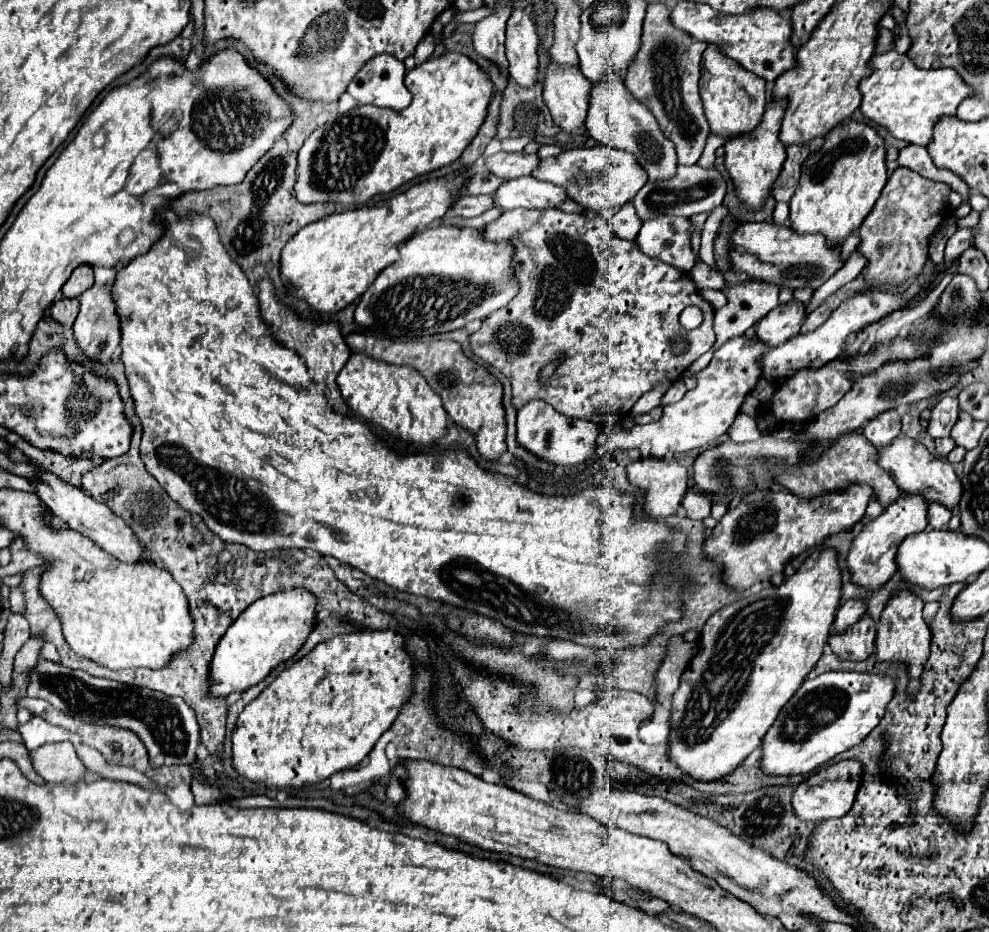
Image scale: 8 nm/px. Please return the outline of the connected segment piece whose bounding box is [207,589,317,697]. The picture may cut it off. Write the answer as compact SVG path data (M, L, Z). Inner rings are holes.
M305 589L275 593L249 605L239 619L231 623L219 639L209 665L209 697L227 697L235 691L245 691L263 681L281 661L293 657L315 625L317 599Z

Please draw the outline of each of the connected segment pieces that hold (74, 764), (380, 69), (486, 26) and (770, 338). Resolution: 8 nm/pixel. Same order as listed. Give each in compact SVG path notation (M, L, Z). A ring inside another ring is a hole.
M69 741L61 743L45 743L37 751L31 753L31 761L35 771L45 779L53 783L61 781L83 781L85 765L75 755L75 749Z
M391 55L369 59L349 83L347 93L357 105L377 105L401 111L411 103L411 93L403 85L405 65Z
M503 9L497 11L485 19L481 19L475 25L475 33L473 33L473 45L475 51L485 57L487 61L495 63L499 67L499 71L509 79L509 71L507 71L507 57L505 57L505 23L511 15L511 9Z
M793 301L777 305L763 319L755 323L755 335L759 341L763 341L773 349L795 337L801 331L803 321L805 321L803 305Z

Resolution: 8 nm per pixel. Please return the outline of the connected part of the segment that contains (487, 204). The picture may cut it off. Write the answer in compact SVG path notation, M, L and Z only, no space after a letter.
M459 195L455 203L449 209L449 215L459 215L459 217L477 217L483 211L491 209L493 201L489 195Z

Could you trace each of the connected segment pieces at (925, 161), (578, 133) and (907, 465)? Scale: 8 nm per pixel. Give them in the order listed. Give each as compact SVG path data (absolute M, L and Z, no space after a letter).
M907 145L907 147L903 147L903 149L899 151L897 163L899 163L899 165L905 165L905 167L909 167L909 169L913 169L913 171L917 171L917 173L923 175L923 177L949 183L949 185L953 187L953 191L963 197L963 201L967 201L969 195L971 195L967 183L965 183L961 177L957 177L957 175L951 173L951 171L937 169L937 167L933 165L933 161L931 161L931 157L929 157L929 153L927 153L925 147L917 147L917 145Z
M551 61L547 67L543 99L559 129L567 135L587 139L585 119L591 99L591 81L579 73L579 67L557 67Z
M905 435L897 437L889 447L883 447L883 451L879 451L879 465L895 479L895 483L899 485L899 489L903 493L919 493L923 495L927 501L937 501L943 503L947 509L955 509L961 501L963 495L963 485L957 479L953 467L945 461L939 459L935 455L931 455L921 443L917 443L915 439L909 439Z

